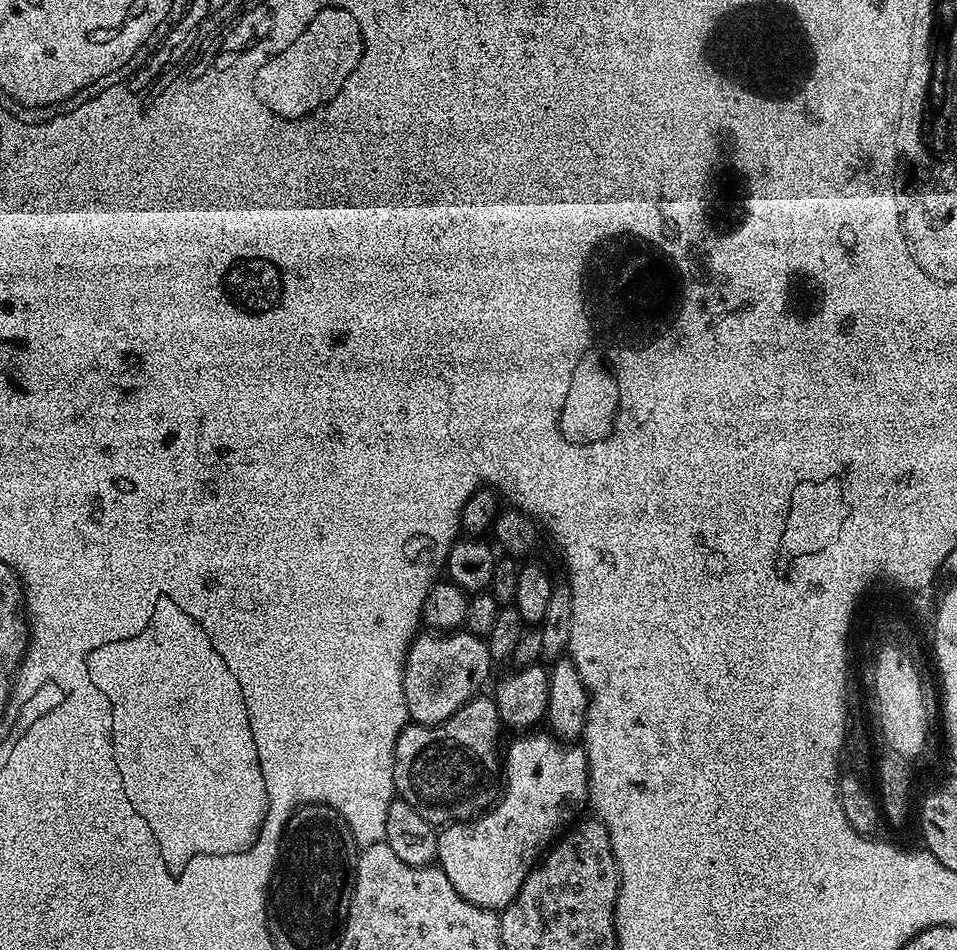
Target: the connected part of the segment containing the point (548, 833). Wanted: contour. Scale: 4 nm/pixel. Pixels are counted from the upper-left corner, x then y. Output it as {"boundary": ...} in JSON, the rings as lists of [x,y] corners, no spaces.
{"boundary":[[[540,731],[517,735],[520,737],[509,746],[508,753],[506,748],[502,756],[502,776],[508,779],[508,785],[505,788],[503,785],[496,803],[471,820],[447,825],[436,837],[436,860],[446,878],[450,878],[450,886],[454,886],[466,902],[479,908],[508,908],[518,890],[522,890],[522,882],[526,882],[529,872],[541,859],[540,848],[547,849],[557,839],[556,831],[567,829],[577,819],[576,811],[583,804],[585,807],[588,800],[588,755],[583,747]]]}

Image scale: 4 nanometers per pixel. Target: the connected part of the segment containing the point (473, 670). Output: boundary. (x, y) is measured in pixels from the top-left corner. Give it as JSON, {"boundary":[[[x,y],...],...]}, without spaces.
{"boundary":[[[428,630],[417,635],[408,647],[404,663],[404,693],[406,694],[406,710],[409,721],[413,724],[441,724],[459,710],[463,704],[468,704],[481,691],[480,688],[488,680],[494,661],[485,637],[476,636],[467,630],[445,632],[443,634]]]}

